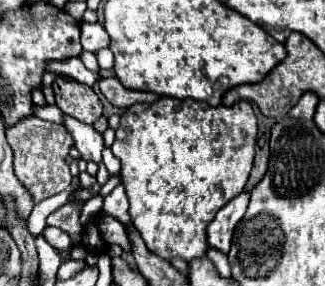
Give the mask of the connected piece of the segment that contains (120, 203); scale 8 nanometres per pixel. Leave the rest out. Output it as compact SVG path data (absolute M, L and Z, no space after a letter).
M119 184L109 195L104 197L102 211L117 218L125 226L133 225L128 209L129 200L123 184Z

